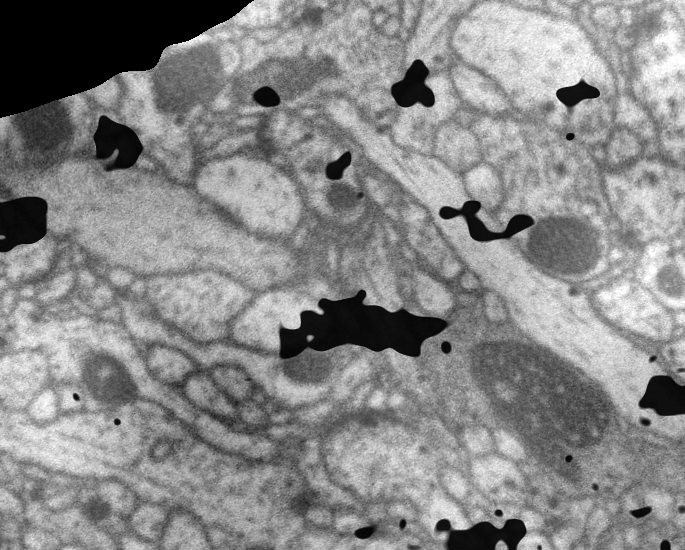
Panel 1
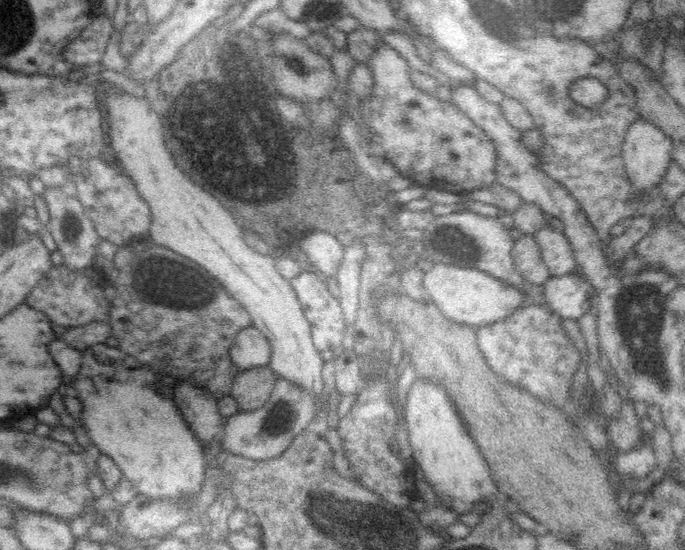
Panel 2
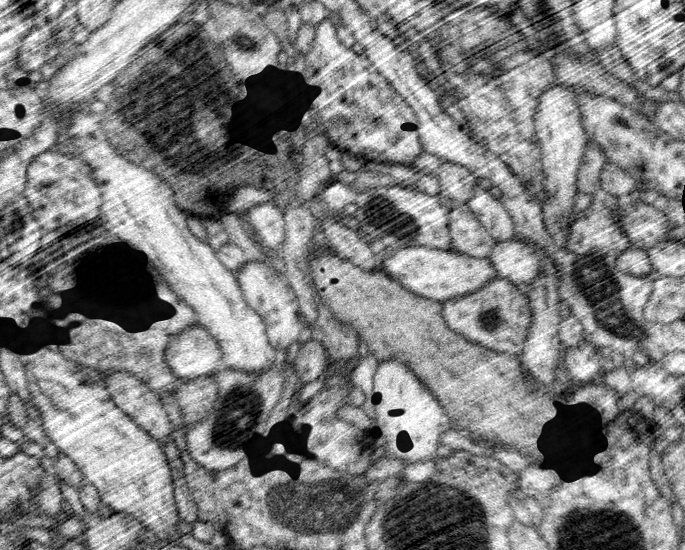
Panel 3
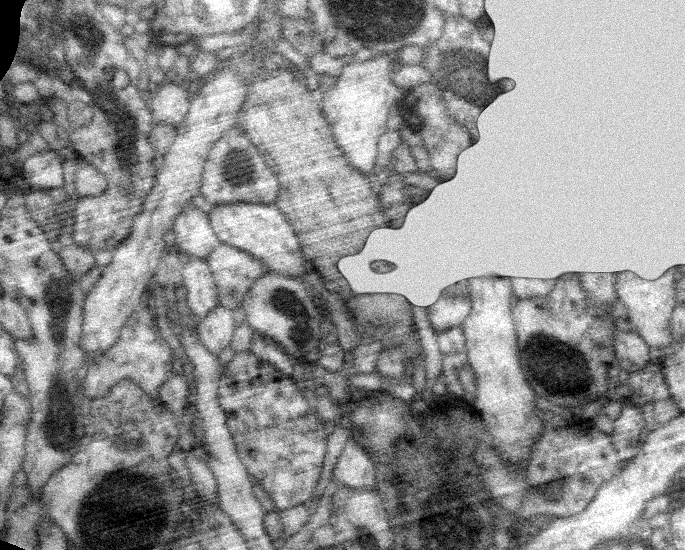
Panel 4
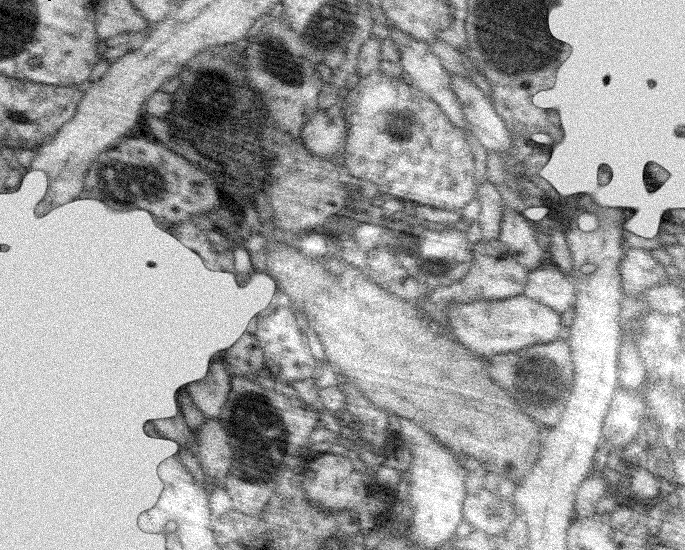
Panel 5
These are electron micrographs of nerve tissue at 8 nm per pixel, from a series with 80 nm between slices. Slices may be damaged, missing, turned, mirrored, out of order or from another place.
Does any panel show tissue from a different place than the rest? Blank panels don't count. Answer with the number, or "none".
none

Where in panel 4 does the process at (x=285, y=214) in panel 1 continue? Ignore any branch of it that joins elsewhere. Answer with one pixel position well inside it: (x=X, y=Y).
(x=356, y=107)

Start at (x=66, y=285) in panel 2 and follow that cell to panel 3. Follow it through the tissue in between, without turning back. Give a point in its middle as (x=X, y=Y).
(x=11, y=295)

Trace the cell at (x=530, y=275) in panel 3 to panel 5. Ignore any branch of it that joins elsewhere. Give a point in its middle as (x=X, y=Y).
(x=550, y=285)

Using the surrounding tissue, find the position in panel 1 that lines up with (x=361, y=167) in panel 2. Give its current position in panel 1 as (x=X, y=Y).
(x=427, y=409)

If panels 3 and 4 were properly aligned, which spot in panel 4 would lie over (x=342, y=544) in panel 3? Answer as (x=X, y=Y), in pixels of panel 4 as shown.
(x=460, y=26)

